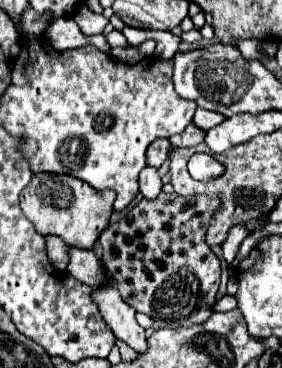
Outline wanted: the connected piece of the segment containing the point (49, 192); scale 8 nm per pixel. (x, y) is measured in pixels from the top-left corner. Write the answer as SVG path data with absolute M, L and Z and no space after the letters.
M34 173L32 181L20 195L20 207L40 235L58 235L70 247L92 249L92 245L108 225L114 199L114 191L96 191L86 181L80 181L72 175Z

